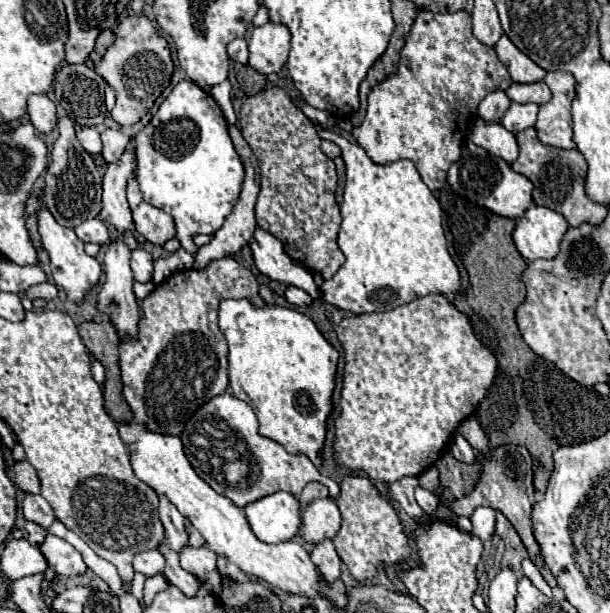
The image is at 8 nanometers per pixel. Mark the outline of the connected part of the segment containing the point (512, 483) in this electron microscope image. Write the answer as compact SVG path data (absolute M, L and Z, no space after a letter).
M517 448L517 452L519 452L519 454L517 454L519 458L515 460L515 464L509 466L509 476L507 476L507 472L505 472L505 466L497 460L497 454L493 452L493 454L489 454L489 456L485 458L485 468L483 468L481 480L479 480L479 484L475 486L475 490L473 490L471 494L467 494L465 498L441 502L441 504L447 504L447 506L451 508L451 512L457 514L457 516L471 516L473 510L479 508L479 506L489 506L489 508L501 510L503 516L505 516L515 528L519 528L519 536L521 536L521 540L523 540L523 544L525 544L525 548L527 548L527 552L529 552L529 558L531 558L533 564L541 570L541 574L543 574L543 578L547 580L547 584L549 584L551 588L557 588L557 582L555 582L551 570L545 566L545 562L543 562L543 558L541 558L541 550L539 550L539 544L537 544L537 540L535 540L535 536L533 536L533 528L531 528L531 508L533 508L533 504L535 504L531 458L529 458L529 454L527 454L523 448Z

